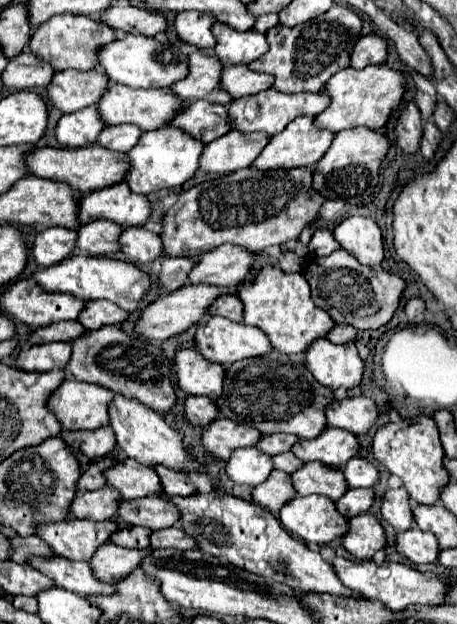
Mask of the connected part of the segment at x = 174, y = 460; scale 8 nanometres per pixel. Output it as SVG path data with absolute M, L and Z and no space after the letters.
M114 393L108 413L110 413L110 427L114 429L114 435L116 435L116 443L124 449L124 453L128 457L136 459L142 465L162 463L162 465L166 465L170 469L178 469L178 471L200 471L200 465L196 461L192 461L188 457L186 449L182 447L182 435L178 431L170 429L156 411L142 405L138 399Z

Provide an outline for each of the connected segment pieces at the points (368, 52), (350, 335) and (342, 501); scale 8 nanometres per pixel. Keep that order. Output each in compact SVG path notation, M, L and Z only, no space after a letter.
M366 35L356 41L350 53L350 67L364 69L366 65L378 65L386 59L386 39L378 35Z
M340 323L340 325L334 325L332 331L328 331L326 337L328 337L328 341L332 341L332 343L350 343L350 341L354 341L356 333L358 333L358 331L356 331L354 327Z
M348 489L340 499L336 499L336 509L348 519L360 513L366 513L374 501L372 489Z

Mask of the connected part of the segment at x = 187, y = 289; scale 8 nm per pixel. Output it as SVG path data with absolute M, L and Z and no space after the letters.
M186 283L184 287L180 287L168 295L162 295L156 301L152 301L148 307L144 307L134 329L138 335L142 335L148 341L152 341L152 339L166 341L168 337L174 337L174 335L186 331L190 325L198 323L204 317L208 305L222 293L236 293L236 287L212 287L212 285Z

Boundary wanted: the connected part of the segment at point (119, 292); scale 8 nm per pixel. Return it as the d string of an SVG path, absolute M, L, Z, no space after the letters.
M70 255L56 265L38 269L32 273L32 279L36 279L36 283L40 283L40 287L44 287L46 291L70 293L84 301L108 299L118 307L122 307L124 311L134 311L138 301L150 287L150 277L144 271L140 271L134 263L116 261L110 257L86 257L86 255Z

